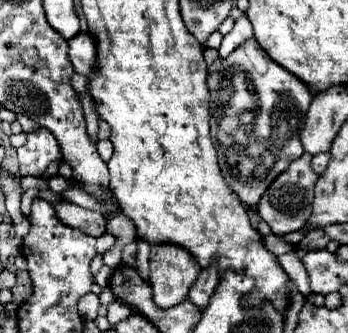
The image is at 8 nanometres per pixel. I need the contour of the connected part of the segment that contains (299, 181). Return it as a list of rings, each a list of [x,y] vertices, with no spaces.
[[[303,154],[299,160],[293,160],[289,168],[279,174],[273,184],[263,194],[257,212],[259,216],[271,226],[271,232],[275,236],[285,236],[289,232],[301,230],[307,224],[307,218],[311,216],[311,204],[313,204],[313,186],[317,182],[317,174],[311,168],[311,156]]]

